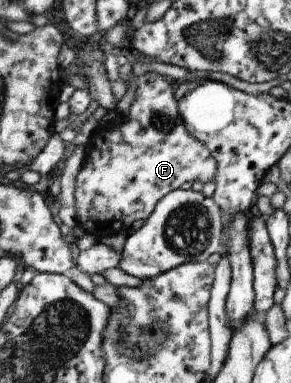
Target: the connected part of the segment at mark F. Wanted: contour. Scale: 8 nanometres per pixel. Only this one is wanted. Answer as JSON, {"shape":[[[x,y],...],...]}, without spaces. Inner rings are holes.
{"shape":[[[145,72],[138,77],[135,101],[129,113],[123,116],[123,121],[119,121],[115,127],[98,128],[89,141],[87,159],[76,181],[78,223],[96,239],[121,231],[127,233],[135,221],[147,221],[151,217],[158,201],[185,183],[219,180],[218,166],[212,151],[186,127],[176,90],[173,91],[169,79],[156,72]]]}

